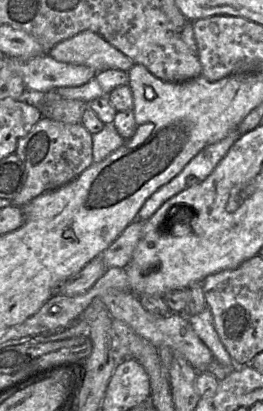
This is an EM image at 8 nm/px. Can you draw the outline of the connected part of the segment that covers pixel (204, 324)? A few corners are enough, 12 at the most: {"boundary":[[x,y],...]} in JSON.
{"boundary":[[208,305],[187,317],[197,336],[226,366],[235,365],[215,330]]}

